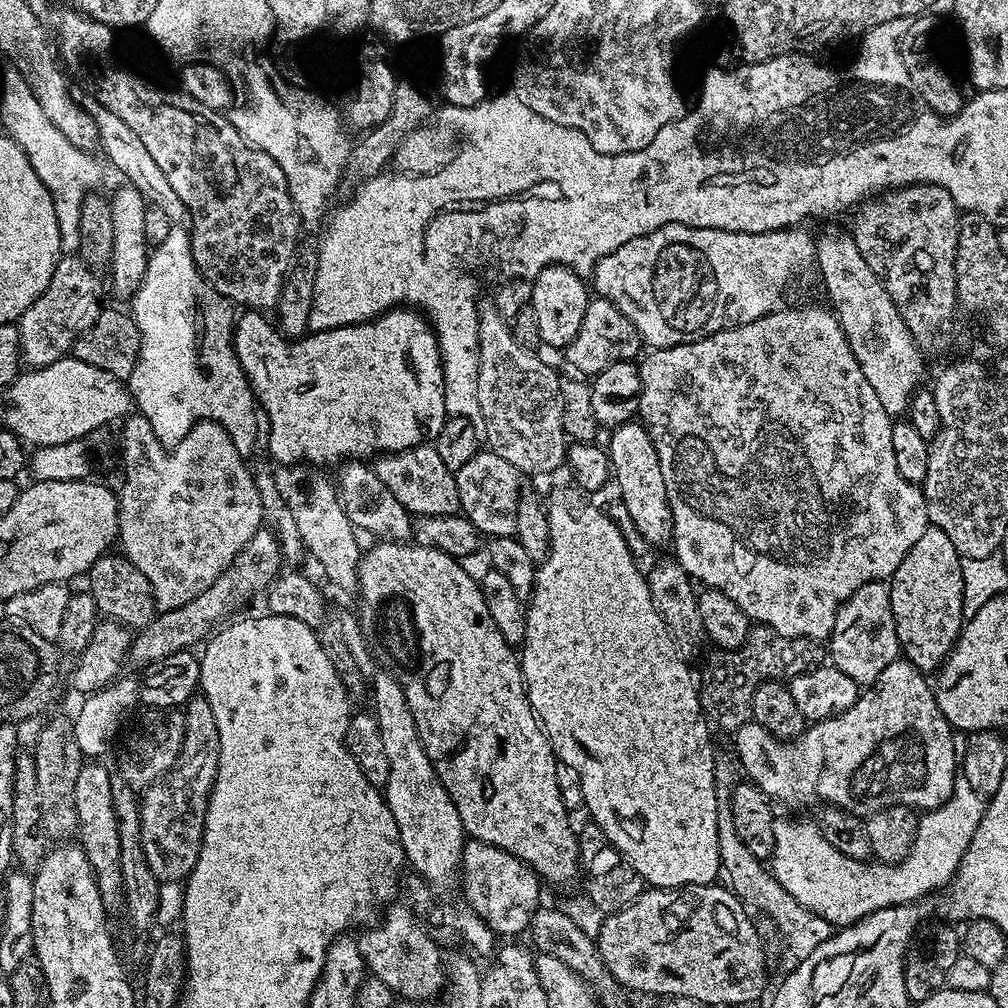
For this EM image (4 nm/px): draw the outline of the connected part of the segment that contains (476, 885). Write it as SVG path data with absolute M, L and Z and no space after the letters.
M469 839L464 845L464 858L462 861L462 871L458 877L459 883L464 883L464 900L471 911L480 915L481 922L488 927L491 932L496 933L500 938L516 938L519 932L529 931L532 916L536 909L541 907L540 887L542 881L536 875L534 869L529 864L522 863L514 854L502 850L493 844L487 844L481 840Z

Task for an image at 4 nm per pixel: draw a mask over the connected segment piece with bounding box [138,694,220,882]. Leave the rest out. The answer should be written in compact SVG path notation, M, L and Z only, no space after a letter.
M197 694L183 705L184 741L176 759L176 765L165 776L143 789L139 797L140 837L142 850L150 870L157 880L187 881L188 875L198 862L202 846L202 834L206 822L208 796L218 774L218 730L214 722L214 710L203 694Z

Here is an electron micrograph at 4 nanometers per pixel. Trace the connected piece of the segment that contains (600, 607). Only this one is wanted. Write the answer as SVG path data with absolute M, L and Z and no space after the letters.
M556 492L546 504L548 526L550 528L550 550L545 560L539 561L536 581L532 594L526 601L524 613L524 642L519 649L520 669L524 675L524 685L528 691L528 701L534 710L540 727L548 735L552 753L557 761L578 770L582 782L584 808L589 812L590 820L605 832L606 838L638 870L645 885L653 888L681 890L688 884L711 884L721 875L718 842L718 802L716 801L716 783L714 766L716 752L712 748L712 736L708 733L709 721L700 707L700 689L694 679L694 672L688 669L685 657L675 640L672 639L666 622L654 606L650 594L648 577L636 565L632 552L628 549L628 540L624 532L603 512L576 496L567 496Z

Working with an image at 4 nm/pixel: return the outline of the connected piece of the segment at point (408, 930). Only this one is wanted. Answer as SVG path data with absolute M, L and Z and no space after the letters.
M402 902L389 903L382 915L384 917L380 924L373 923L369 932L358 936L365 969L371 975L382 978L382 982L386 982L386 986L390 986L397 997L435 1001L446 988L446 960L440 957L440 945L434 943L430 934L426 934L423 926L412 917L411 910Z

